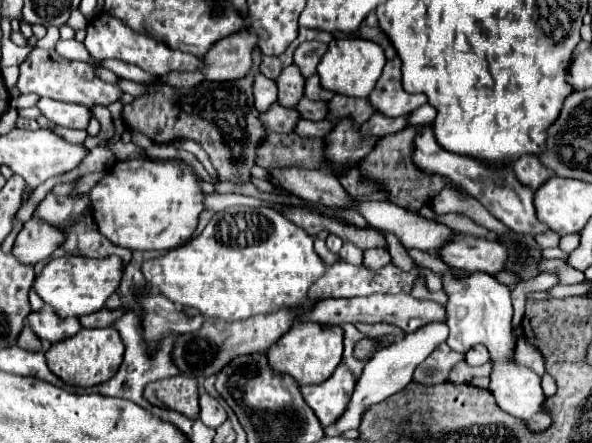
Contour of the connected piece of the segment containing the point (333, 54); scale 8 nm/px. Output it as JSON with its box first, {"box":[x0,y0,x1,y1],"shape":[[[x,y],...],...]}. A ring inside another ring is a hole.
{"box":[318,37,386,97],"shape":[[[344,37],[328,43],[328,51],[318,65],[318,75],[322,87],[330,91],[354,97],[368,97],[370,89],[374,89],[374,83],[382,73],[382,65],[386,65],[386,55],[382,53],[380,45],[374,45],[374,41],[366,41],[360,37]]]}

